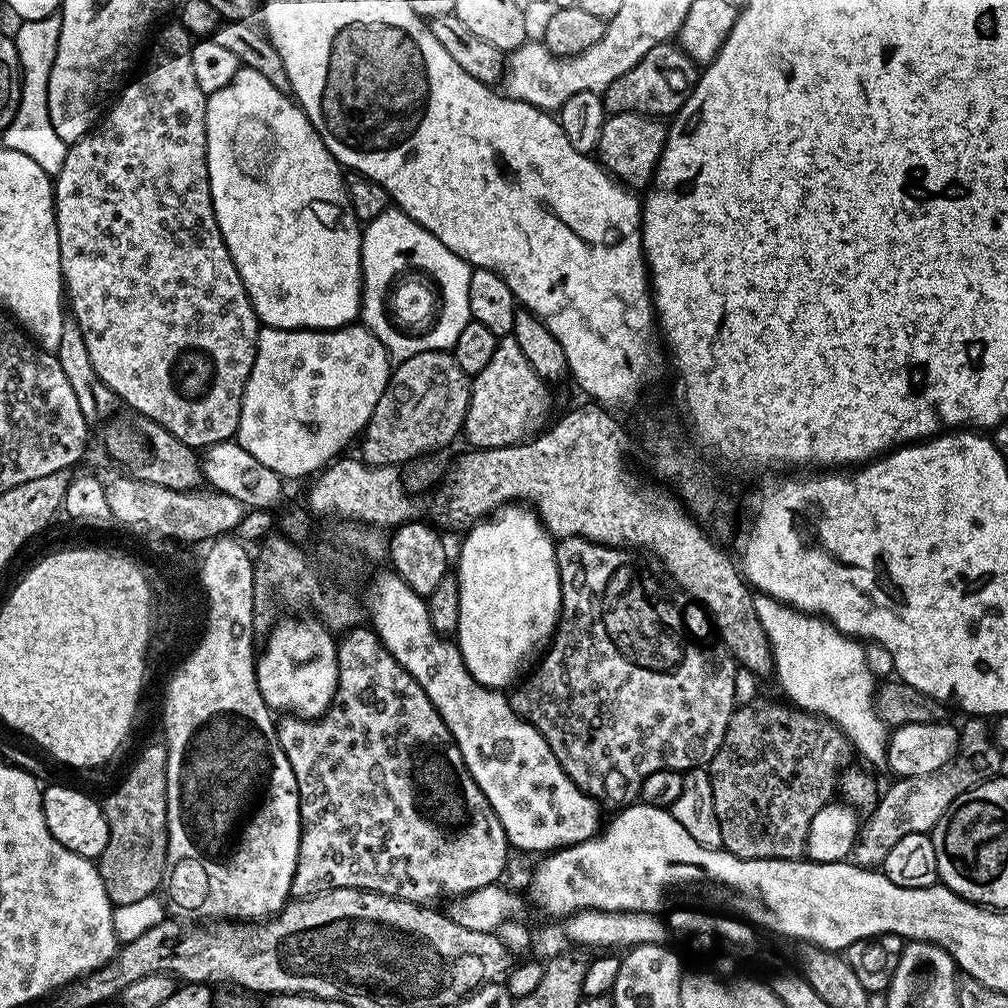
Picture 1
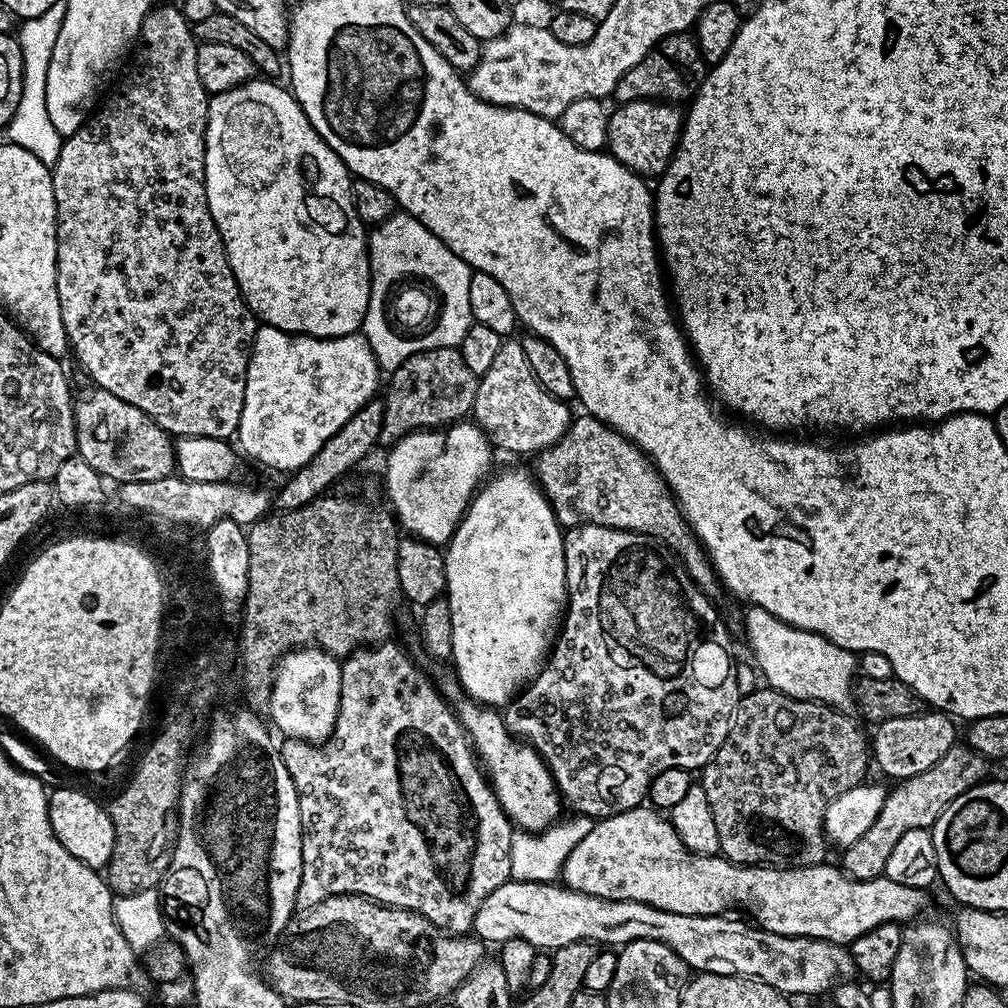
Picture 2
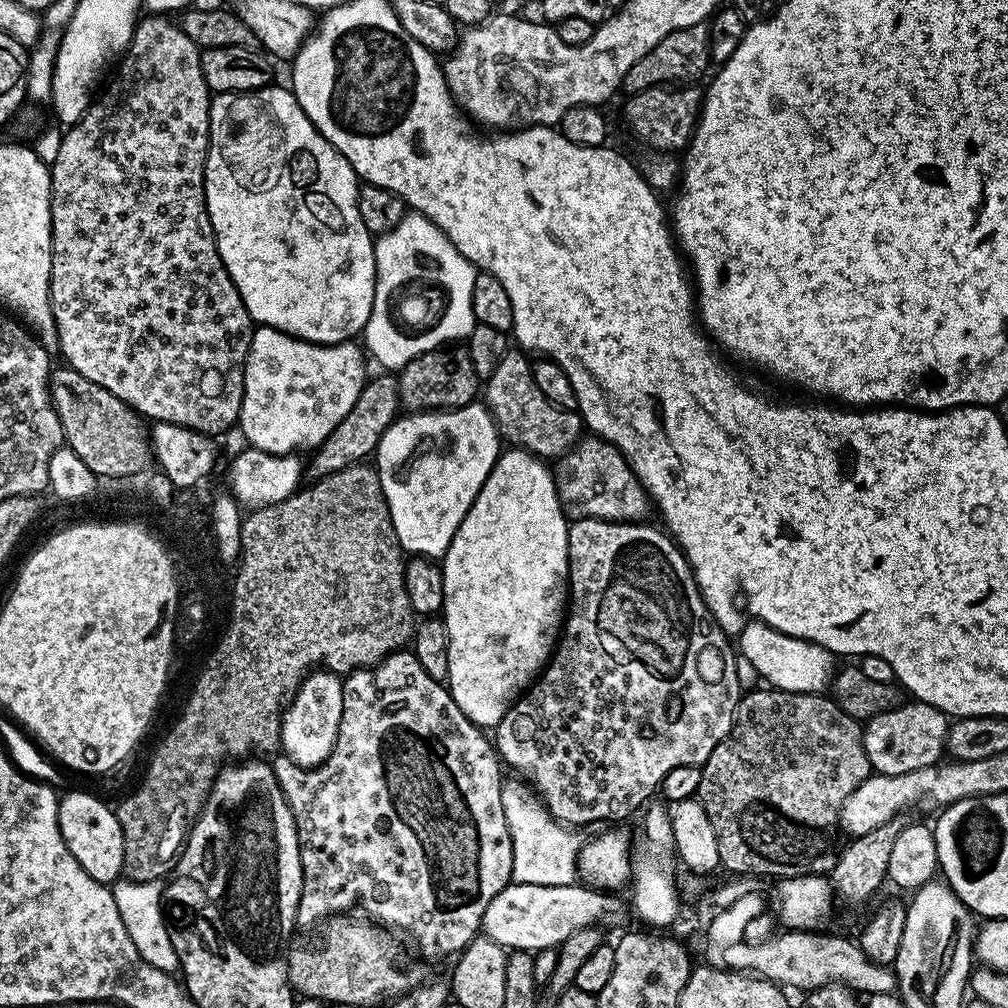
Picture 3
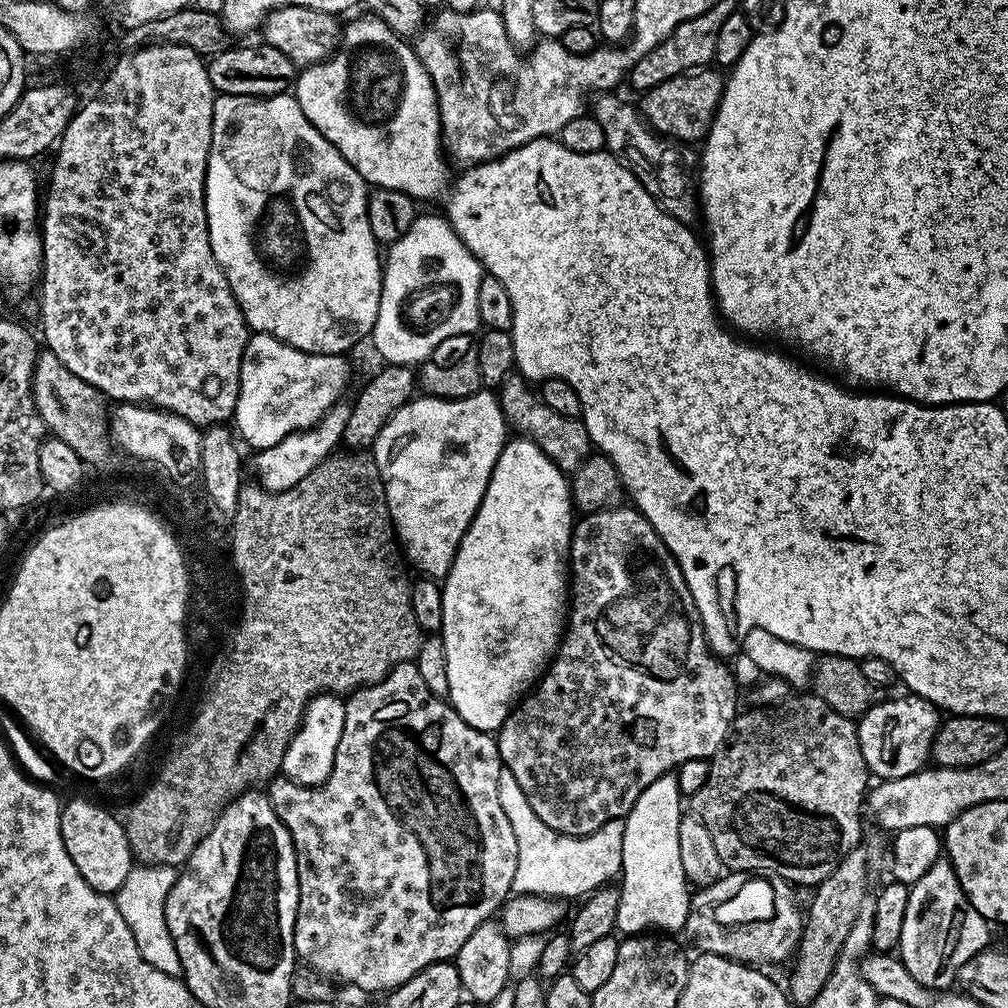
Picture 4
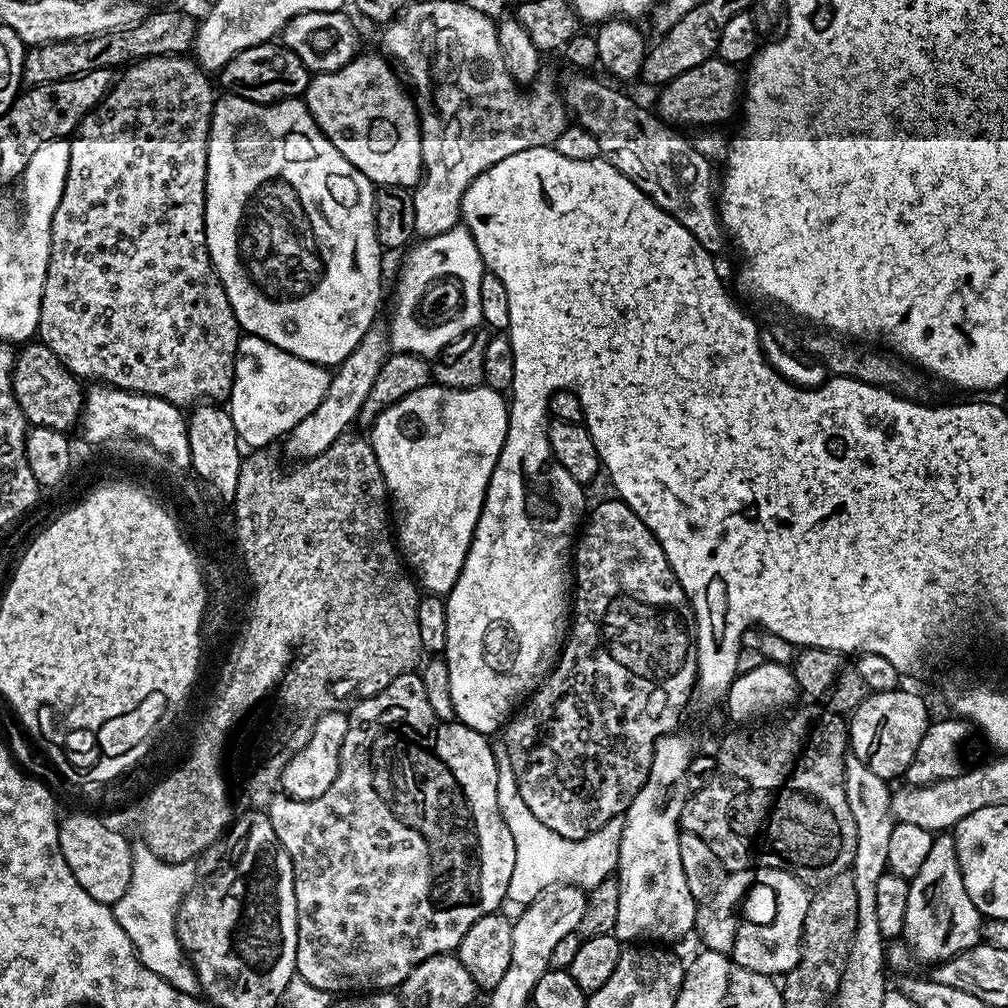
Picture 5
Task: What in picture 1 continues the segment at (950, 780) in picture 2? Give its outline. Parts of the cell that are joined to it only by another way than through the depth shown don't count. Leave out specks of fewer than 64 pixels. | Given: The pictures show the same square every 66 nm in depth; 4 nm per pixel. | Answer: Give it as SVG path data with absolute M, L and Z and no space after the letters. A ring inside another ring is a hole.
M984 718L965 720L968 721L964 725L961 723L958 728L960 747L956 750L956 756L941 772L893 779L893 784L885 792L883 789L879 793L875 811L867 817L868 822L865 826L863 823L857 835L850 857L851 863L858 864L861 868L879 869L886 854L890 854L894 842L906 838L906 834L931 833L954 798L962 798L962 794L966 794L974 786L994 780L1005 771L1006 756L992 738L989 721Z

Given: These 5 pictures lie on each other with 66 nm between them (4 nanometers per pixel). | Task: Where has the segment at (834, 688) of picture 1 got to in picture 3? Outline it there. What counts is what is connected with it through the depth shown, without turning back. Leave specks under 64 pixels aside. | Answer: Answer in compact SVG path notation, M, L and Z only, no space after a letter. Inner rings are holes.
M749 621L737 641L739 655L753 663L761 679L771 687L790 693L823 693L834 679L833 653L808 640L782 634L760 621Z

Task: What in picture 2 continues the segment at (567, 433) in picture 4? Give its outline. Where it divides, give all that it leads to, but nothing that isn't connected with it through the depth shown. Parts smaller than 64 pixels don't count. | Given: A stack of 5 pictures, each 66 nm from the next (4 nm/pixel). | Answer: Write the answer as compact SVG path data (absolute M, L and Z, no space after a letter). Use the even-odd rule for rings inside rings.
M508 338L501 343L490 370L479 377L470 416L499 451L501 448L504 452L535 454L554 446L566 434L574 419L574 412L568 407L565 401L555 400L538 386L538 378L534 378L534 370L526 362L519 339Z

